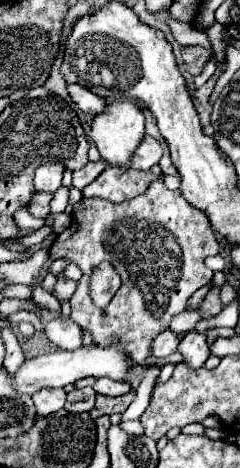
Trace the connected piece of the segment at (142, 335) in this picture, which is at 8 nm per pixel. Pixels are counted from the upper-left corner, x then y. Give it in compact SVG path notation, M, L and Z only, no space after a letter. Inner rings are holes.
M162 177L152 181L148 185L146 193L142 193L130 201L110 203L104 199L92 199L92 201L82 199L82 205L84 205L84 211L78 213L76 217L72 217L70 227L66 231L62 231L56 237L56 241L52 243L48 261L42 268L42 279L47 275L51 263L58 259L70 259L72 263L76 263L84 275L78 281L78 289L70 299L72 321L76 321L80 327L88 329L92 333L94 343L108 345L112 337L118 337L124 343L126 351L132 355L132 359L138 365L142 365L146 359L152 357L152 341L160 335L160 331L168 329L172 315L184 311L188 297L212 281L214 271L204 265L204 259L208 255L218 255L220 245L216 241L216 235L212 231L212 225L210 225L206 213L196 209L194 205L190 205L180 191L166 189ZM104 261L112 263L112 267L120 273L122 285L116 291L116 295L112 297L112 301L104 309L100 309L90 299L90 277L92 277L92 271Z

